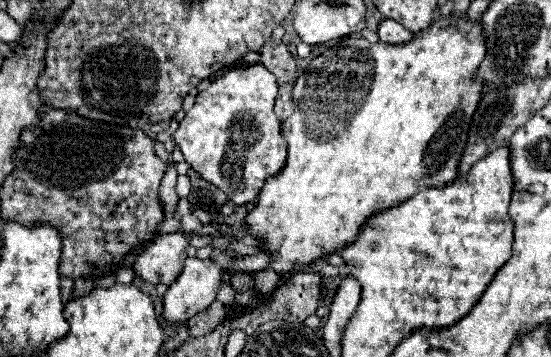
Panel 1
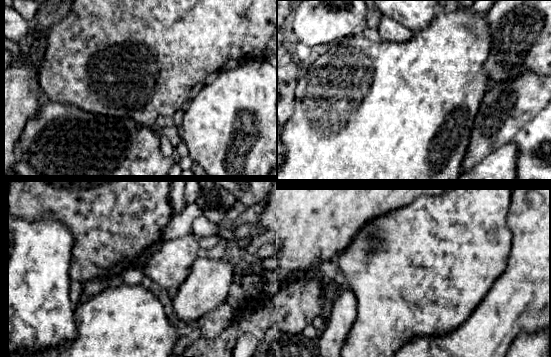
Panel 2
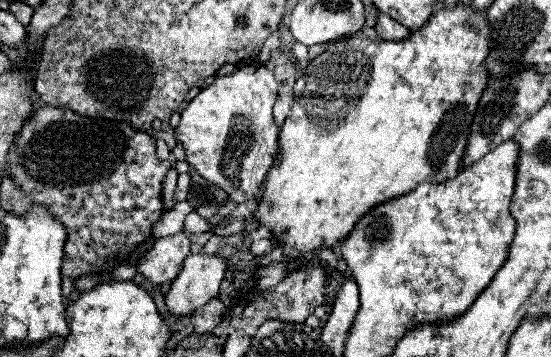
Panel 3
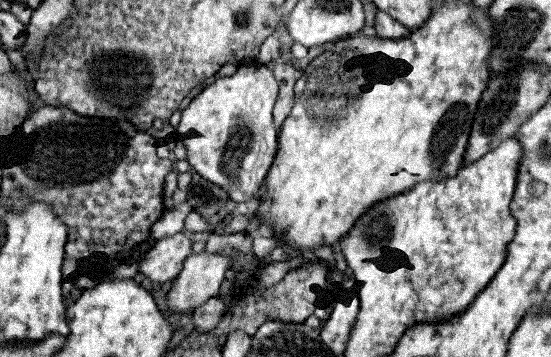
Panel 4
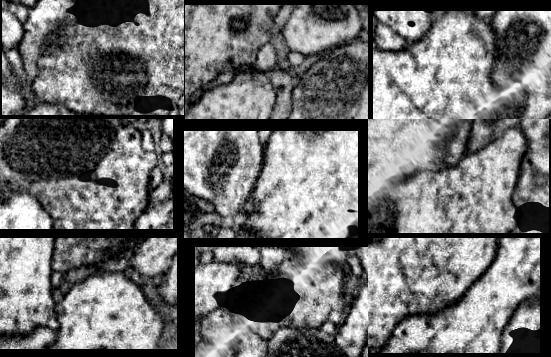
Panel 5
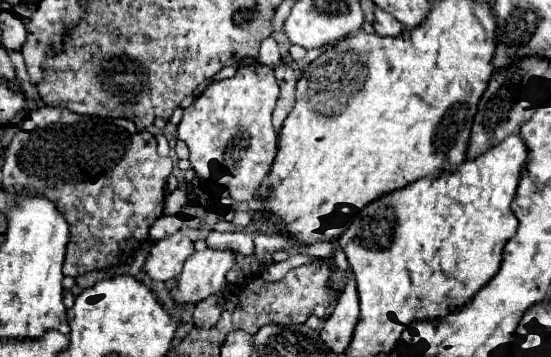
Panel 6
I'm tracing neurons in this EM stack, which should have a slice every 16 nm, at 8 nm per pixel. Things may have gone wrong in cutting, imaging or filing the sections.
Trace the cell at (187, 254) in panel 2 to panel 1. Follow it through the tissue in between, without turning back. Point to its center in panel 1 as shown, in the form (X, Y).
(159, 264)

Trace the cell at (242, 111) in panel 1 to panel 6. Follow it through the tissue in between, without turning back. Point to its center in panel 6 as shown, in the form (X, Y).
(230, 135)

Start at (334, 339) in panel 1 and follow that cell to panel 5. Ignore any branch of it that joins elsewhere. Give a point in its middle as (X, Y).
(353, 336)

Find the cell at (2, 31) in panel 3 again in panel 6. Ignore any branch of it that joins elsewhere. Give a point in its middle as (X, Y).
(14, 34)

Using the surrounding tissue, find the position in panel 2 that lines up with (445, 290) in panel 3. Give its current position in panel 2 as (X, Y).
(442, 301)

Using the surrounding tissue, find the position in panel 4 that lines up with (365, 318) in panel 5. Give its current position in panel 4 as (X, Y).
(350, 313)

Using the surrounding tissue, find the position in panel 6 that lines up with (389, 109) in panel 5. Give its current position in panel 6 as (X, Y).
(388, 96)

